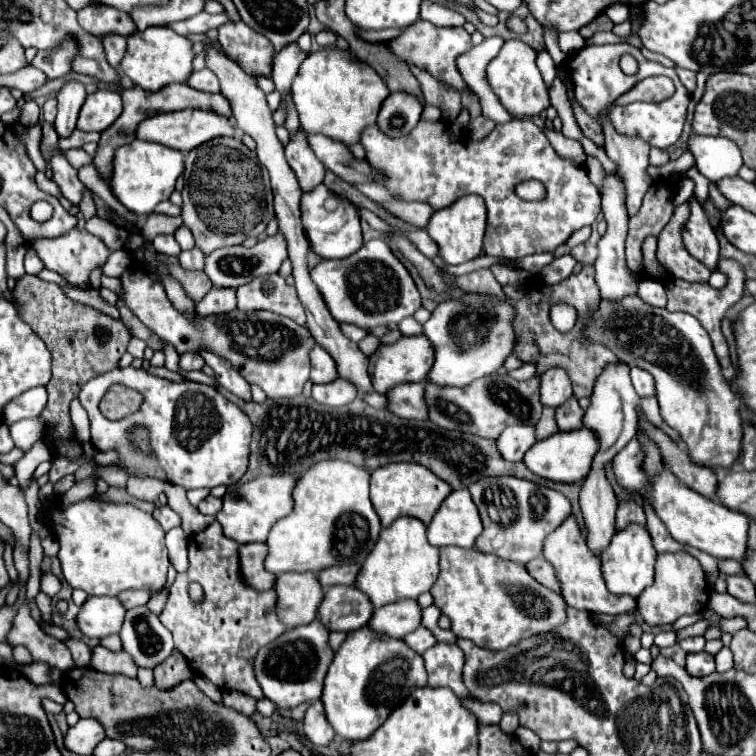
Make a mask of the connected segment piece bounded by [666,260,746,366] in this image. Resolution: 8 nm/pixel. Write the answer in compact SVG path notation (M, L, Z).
M720 260L720 272L724 272L728 276L728 284L722 290L716 290L706 282L686 282L686 280L678 280L678 278L668 280L666 282L666 294L668 294L668 306L666 308L672 312L680 310L680 312L688 312L688 314L696 316L696 320L704 326L704 330L708 332L708 336L712 340L712 348L714 348L714 354L716 354L720 366L730 366L728 344L726 344L724 334L720 330L720 320L722 320L724 312L744 296L746 278L744 278L744 268L736 260Z

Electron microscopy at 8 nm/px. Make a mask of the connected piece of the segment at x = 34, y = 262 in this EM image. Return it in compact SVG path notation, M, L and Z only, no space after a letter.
M28 246L26 256L24 256L24 268L26 268L26 274L38 274L44 268L42 260L38 258L38 254L30 246Z

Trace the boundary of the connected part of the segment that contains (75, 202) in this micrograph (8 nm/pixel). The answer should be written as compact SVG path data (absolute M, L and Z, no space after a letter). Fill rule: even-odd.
M54 154L52 156L50 168L52 168L52 180L56 180L60 194L72 206L80 206L84 184L78 180L78 172L68 164L68 160L62 154Z

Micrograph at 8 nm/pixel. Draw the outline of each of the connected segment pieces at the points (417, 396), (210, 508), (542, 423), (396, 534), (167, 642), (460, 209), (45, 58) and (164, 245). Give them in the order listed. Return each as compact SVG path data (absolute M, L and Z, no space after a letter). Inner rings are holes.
M406 382L400 386L392 386L386 398L388 398L386 408L400 418L420 420L428 416L426 404L424 404L424 384L422 382Z
M206 496L200 504L198 504L198 510L202 514L216 514L222 506L222 500L220 498L214 498L214 496Z
M550 406L542 408L542 416L536 424L536 432L538 432L538 440L544 440L544 438L558 432L558 426L556 426L556 420L554 420L554 408L550 408Z
M398 518L392 526L380 532L374 550L368 554L356 586L370 596L372 606L396 602L400 598L416 600L422 592L428 592L438 576L438 548L426 540L426 526L416 518Z
M138 606L126 612L120 638L124 650L132 656L138 668L154 670L174 650L172 634L146 606Z
M470 194L470 196L460 198L452 206L434 212L428 226L426 226L426 232L438 244L438 256L446 264L462 264L462 262L474 260L474 258L478 258L482 254L484 228L486 228L484 198L480 198L476 194Z
M66 40L62 44L62 48L56 50L56 52L38 52L36 58L30 64L34 68L42 70L48 80L52 80L52 78L66 76L72 70L70 62L72 62L74 56L76 56L76 42Z
M156 236L152 240L152 244L160 254L166 254L166 256L178 256L180 254L180 246L174 240L174 236Z

